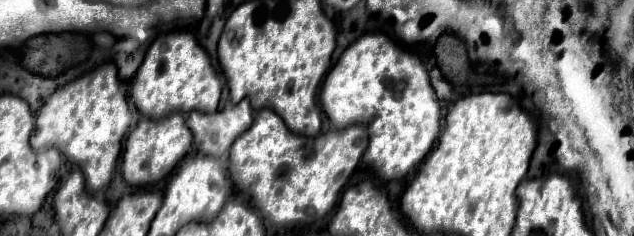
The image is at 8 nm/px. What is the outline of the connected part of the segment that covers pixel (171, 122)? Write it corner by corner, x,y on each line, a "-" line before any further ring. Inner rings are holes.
171,113
165,119
141,119
137,127
129,133
127,143
125,143
125,153
123,153
123,179
131,187
143,187
157,183
165,179
177,165
179,161
191,151
191,131
185,125
185,119
181,123
181,113

